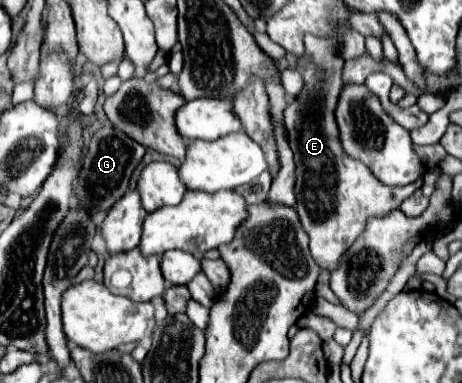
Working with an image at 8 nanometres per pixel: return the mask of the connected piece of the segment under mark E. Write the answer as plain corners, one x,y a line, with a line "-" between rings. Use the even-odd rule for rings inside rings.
306,35
304,43
306,53
298,59
298,69
306,85
296,103
290,103
284,109
290,149
296,159
296,211
310,237
310,253
314,261
326,271
336,271
340,257
366,229
368,219
386,217
390,211
398,209
408,195
421,188
423,177
404,187
388,187
380,183
364,163
344,155
334,119
334,109
342,91
344,59
340,59
338,47
332,39

